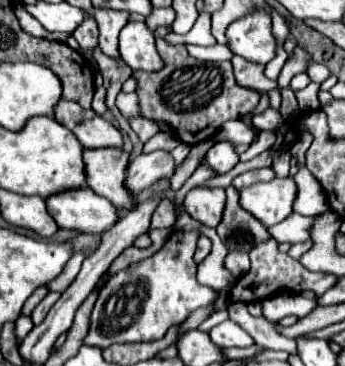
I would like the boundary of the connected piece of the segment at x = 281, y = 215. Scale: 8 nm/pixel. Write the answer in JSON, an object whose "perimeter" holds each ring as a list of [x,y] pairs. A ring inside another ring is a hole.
{"perimeter":[[[292,177],[274,179],[268,183],[254,183],[238,189],[240,207],[252,213],[262,225],[270,227],[284,221],[292,213],[296,199],[296,183]]]}

